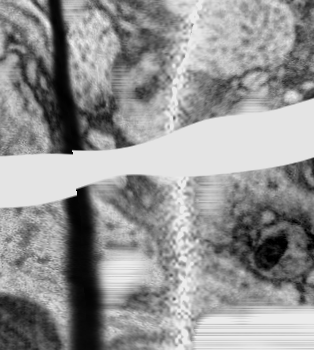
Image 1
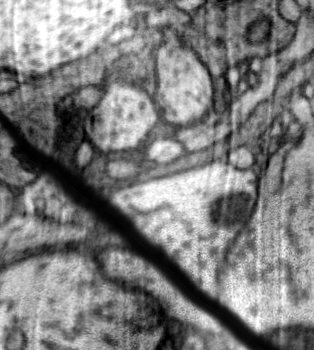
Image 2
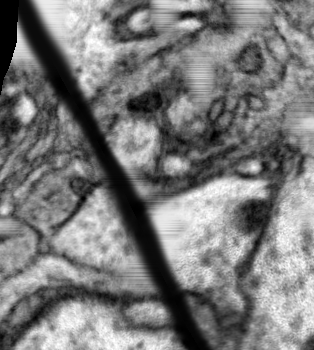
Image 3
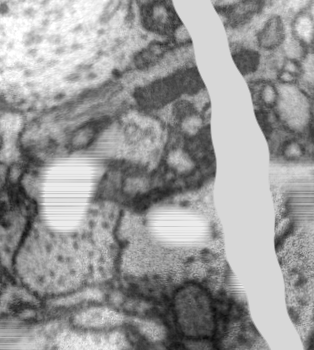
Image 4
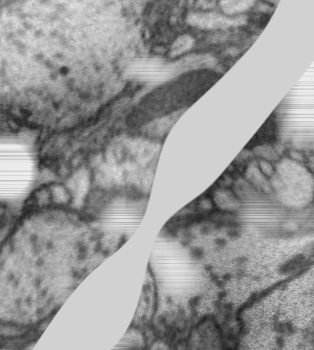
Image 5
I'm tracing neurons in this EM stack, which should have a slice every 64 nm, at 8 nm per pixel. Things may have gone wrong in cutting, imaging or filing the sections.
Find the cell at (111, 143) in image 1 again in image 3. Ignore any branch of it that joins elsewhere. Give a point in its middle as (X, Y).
(176, 165)

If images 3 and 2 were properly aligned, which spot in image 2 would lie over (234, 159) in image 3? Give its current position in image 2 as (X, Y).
(231, 149)

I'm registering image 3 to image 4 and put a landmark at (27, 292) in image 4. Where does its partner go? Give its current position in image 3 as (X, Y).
(68, 267)

